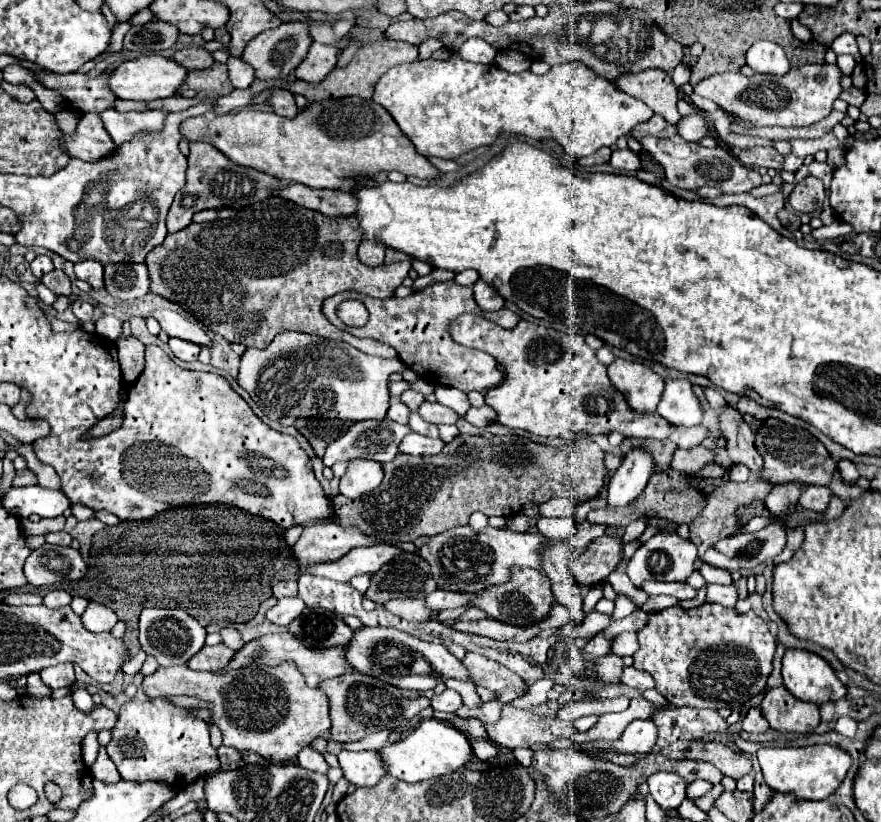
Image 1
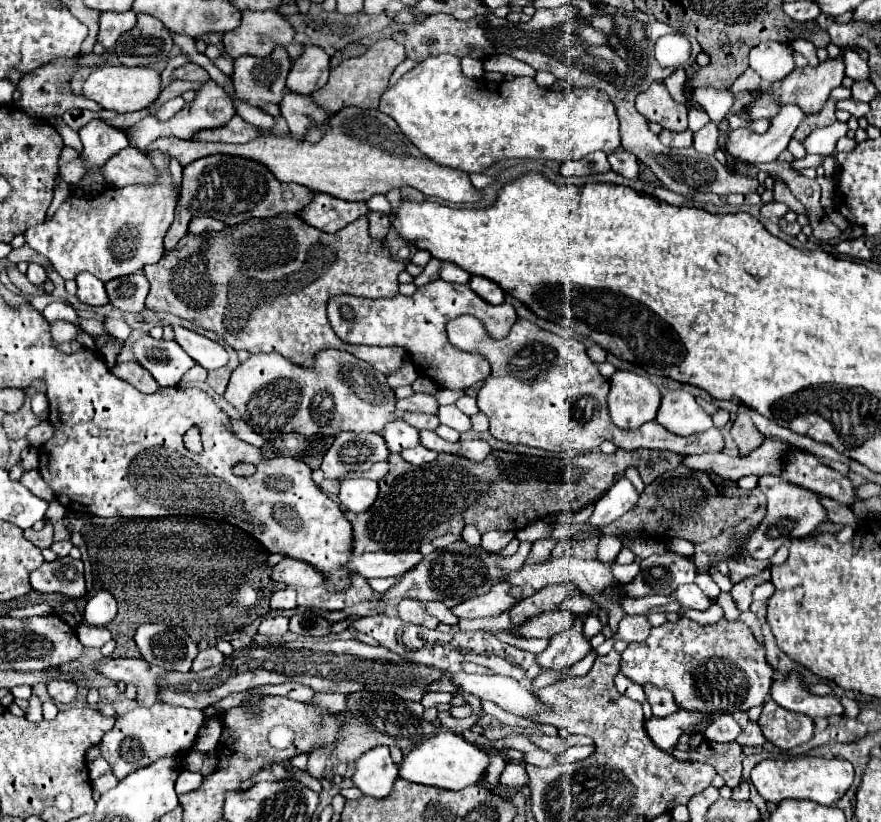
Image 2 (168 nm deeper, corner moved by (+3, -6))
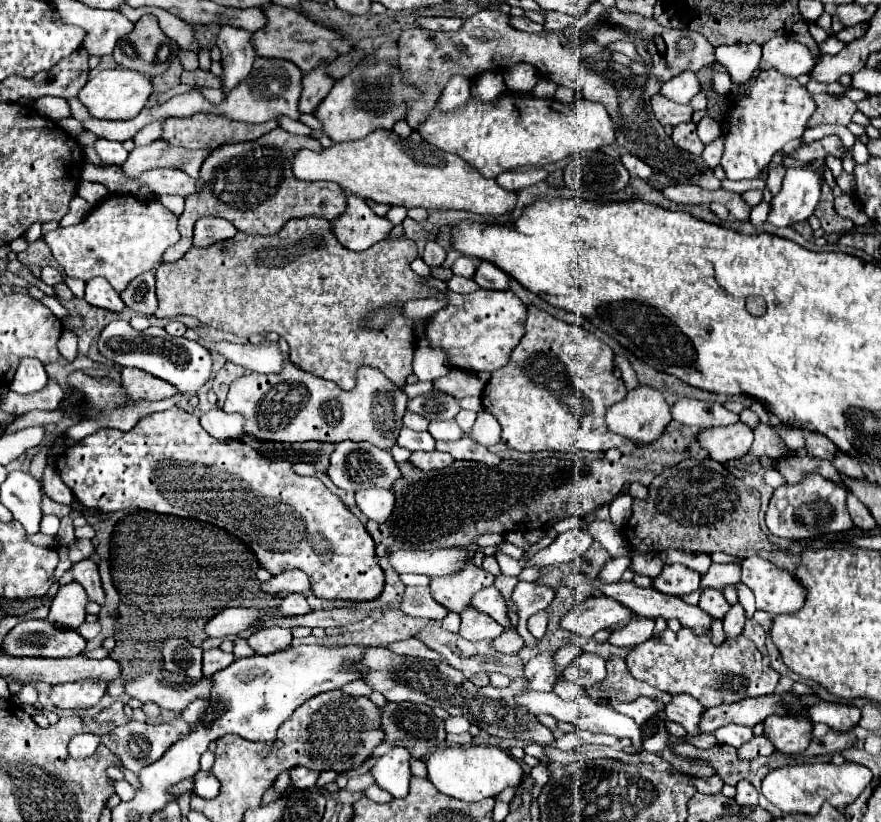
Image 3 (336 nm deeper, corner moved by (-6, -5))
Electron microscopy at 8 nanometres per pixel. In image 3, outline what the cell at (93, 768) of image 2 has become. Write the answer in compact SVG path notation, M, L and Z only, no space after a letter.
M126 779L114 781L114 787L116 787L116 793L120 795L122 801L130 801L130 797L134 797L134 787Z

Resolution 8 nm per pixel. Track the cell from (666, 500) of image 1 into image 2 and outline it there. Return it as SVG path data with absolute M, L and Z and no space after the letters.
M679 466L655 478L653 484L645 486L645 492L637 500L637 506L633 506L629 514L621 516L621 520L615 520L607 528L603 528L603 534L613 534L613 536L655 534L655 536L667 536L671 540L683 538L693 544L701 544L707 542L709 538L719 536L721 530L741 524L757 508L759 508L759 500L755 494L725 496L711 482L709 474L701 470L689 470L687 466Z

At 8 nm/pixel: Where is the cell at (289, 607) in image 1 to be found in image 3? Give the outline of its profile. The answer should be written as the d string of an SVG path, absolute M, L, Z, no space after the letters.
M268 627L268 629L260 629L254 635L248 637L248 643L252 645L252 649L258 655L270 655L282 649L288 649L292 641L292 631L284 629L284 627Z

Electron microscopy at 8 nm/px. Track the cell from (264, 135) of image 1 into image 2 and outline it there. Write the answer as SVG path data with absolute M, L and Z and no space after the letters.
M343 108L339 110L329 122L327 128L323 132L323 138L319 144L311 144L311 142L301 142L293 136L273 136L273 134L261 134L259 138L245 142L245 144L225 144L225 142L195 142L195 140L181 140L181 138L157 138L157 142L145 150L145 154L151 154L151 150L159 150L161 154L169 154L169 158L179 160L181 166L187 166L199 158L211 156L211 154L231 154L231 156L245 156L257 162L263 162L277 180L281 182L295 182L301 186L311 188L313 192L325 192L331 194L335 198L341 200L363 200L367 202L371 196L375 194L387 194L393 188L403 188L403 186L411 186L417 188L419 192L423 192L427 198L441 198L441 200L449 200L449 202L479 202L481 194L479 190L471 184L469 174L465 174L463 170L457 168L449 168L449 166L441 166L429 158L425 158L417 146L401 132L401 128L397 126L397 122L389 116L385 116L379 110L361 110L361 108Z

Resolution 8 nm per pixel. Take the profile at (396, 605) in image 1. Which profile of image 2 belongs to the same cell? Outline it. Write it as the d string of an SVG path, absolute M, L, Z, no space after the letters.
M425 602L425 608L443 624L451 624L451 626L459 624L459 618L443 602Z

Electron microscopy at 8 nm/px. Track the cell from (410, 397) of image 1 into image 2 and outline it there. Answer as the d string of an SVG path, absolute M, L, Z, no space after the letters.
M413 394L411 398L405 400L397 400L397 410L405 412L423 412L423 414L437 414L437 400L431 394Z

